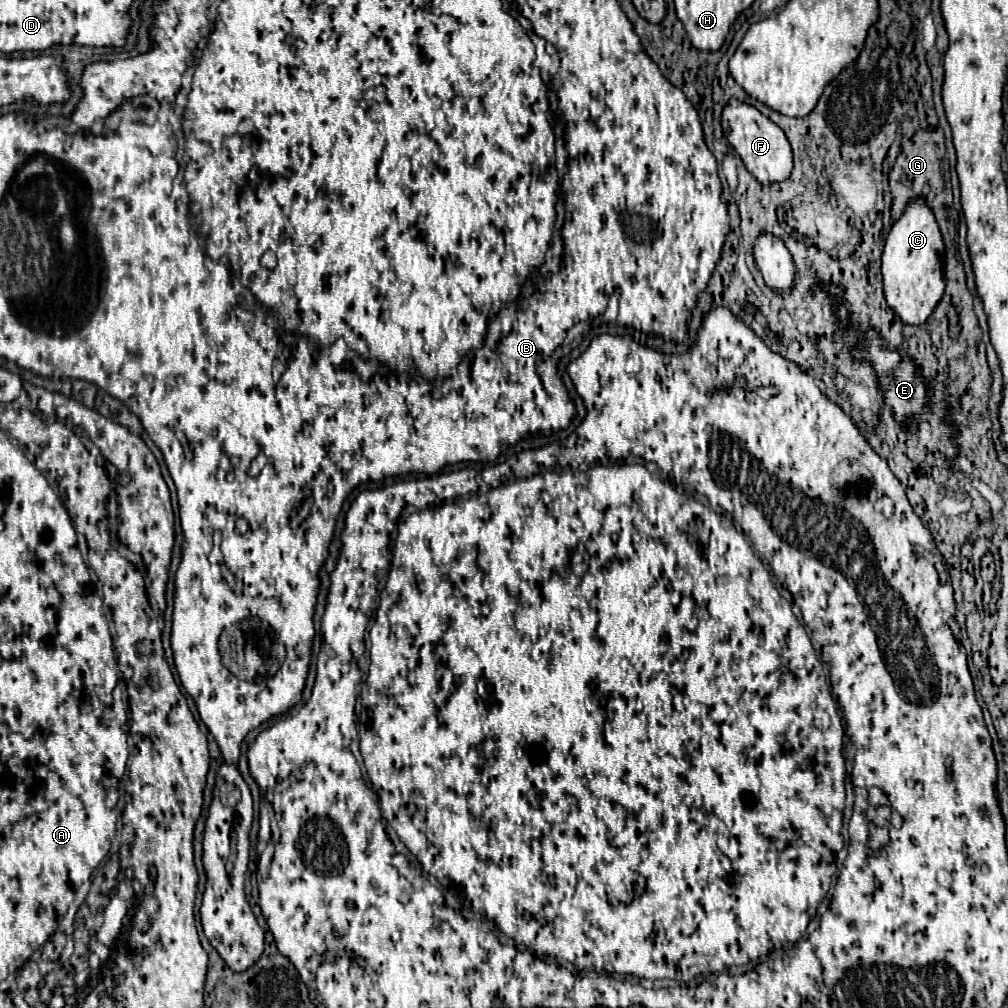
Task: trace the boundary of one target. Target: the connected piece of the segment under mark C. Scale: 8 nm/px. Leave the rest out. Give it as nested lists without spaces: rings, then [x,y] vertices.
[[[918,196],[902,212],[900,220],[892,224],[892,230],[886,238],[882,254],[882,276],[884,276],[884,294],[888,306],[896,316],[906,324],[924,324],[940,302],[946,282],[942,270],[944,242],[928,202]]]

